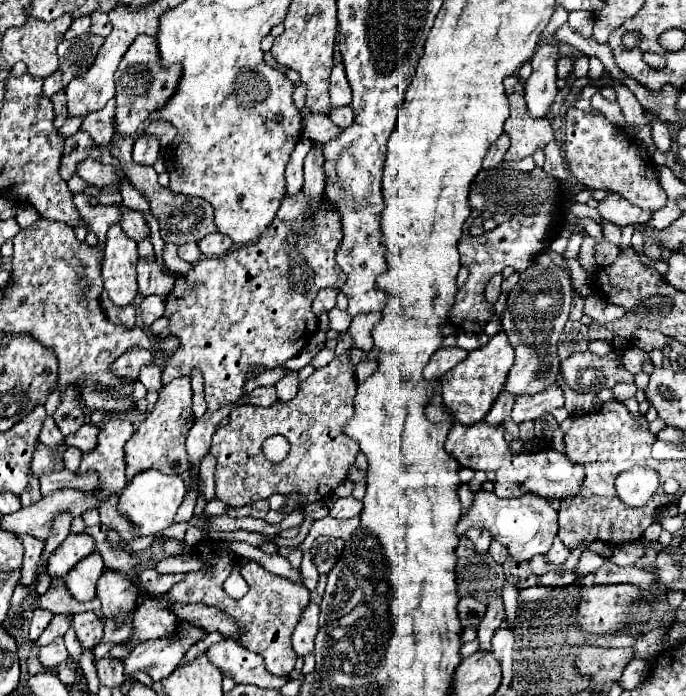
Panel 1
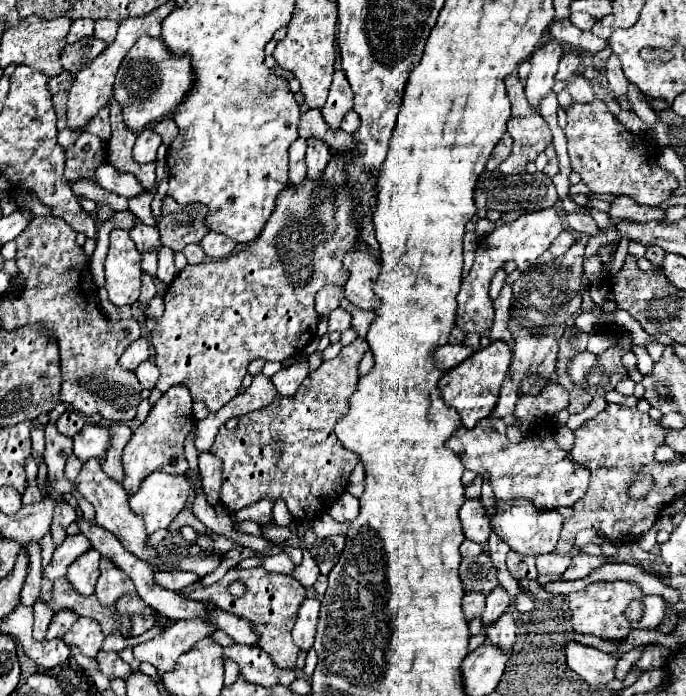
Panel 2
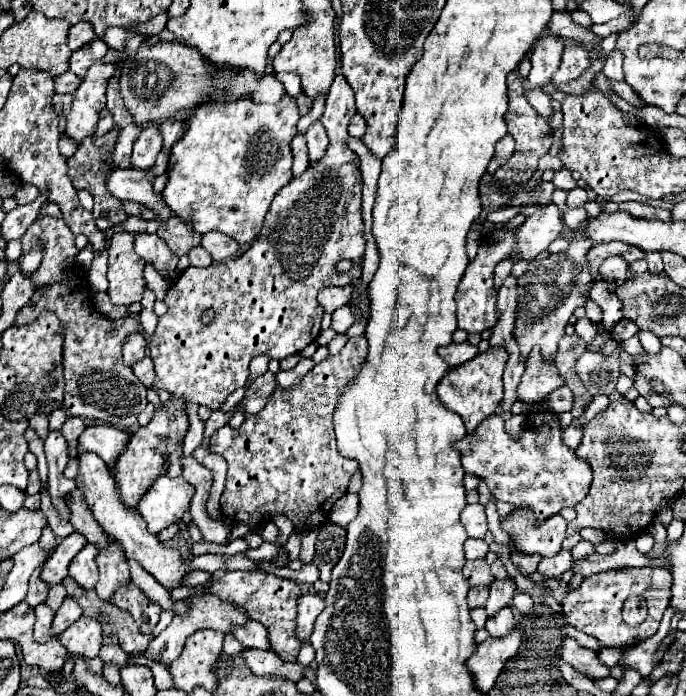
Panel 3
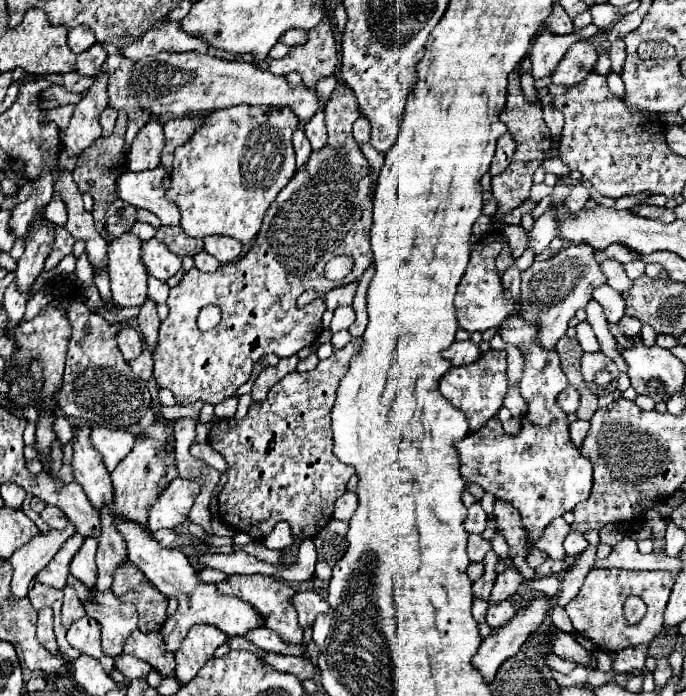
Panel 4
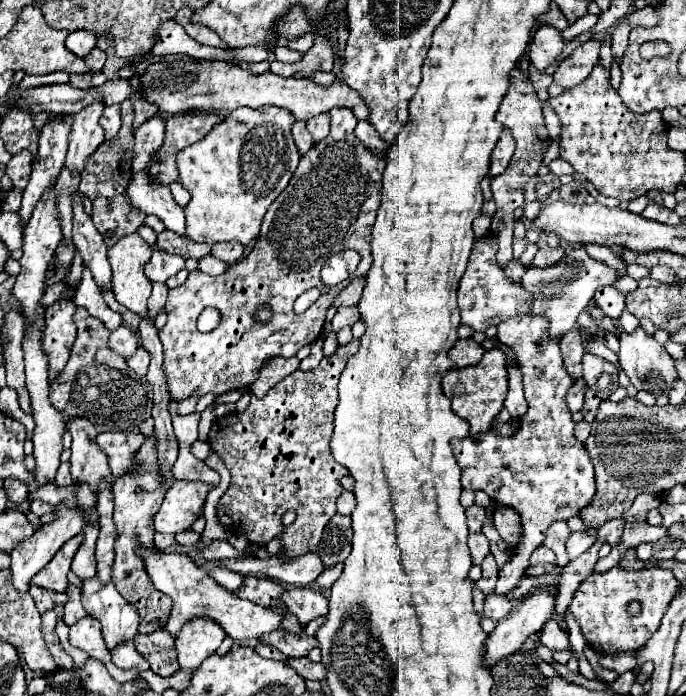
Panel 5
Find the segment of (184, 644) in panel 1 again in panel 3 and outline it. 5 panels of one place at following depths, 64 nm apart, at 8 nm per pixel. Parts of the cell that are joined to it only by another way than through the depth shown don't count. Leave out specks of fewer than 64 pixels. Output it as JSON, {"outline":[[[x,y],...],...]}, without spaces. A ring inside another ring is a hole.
{"outline":[[[196,592],[196,594],[188,596],[186,600],[190,602],[190,610],[186,614],[174,616],[172,624],[160,636],[150,640],[148,648],[142,654],[142,656],[146,656],[152,662],[162,664],[164,668],[168,668],[176,660],[176,656],[180,656],[180,652],[182,652],[188,636],[192,636],[192,632],[198,632],[202,628],[204,630],[210,628],[210,630],[218,630],[218,632],[230,632],[230,626],[238,626],[238,624],[246,624],[248,622],[248,616],[240,608],[236,608],[232,604],[224,604],[222,600],[218,600],[216,596],[212,596],[208,592]]]}

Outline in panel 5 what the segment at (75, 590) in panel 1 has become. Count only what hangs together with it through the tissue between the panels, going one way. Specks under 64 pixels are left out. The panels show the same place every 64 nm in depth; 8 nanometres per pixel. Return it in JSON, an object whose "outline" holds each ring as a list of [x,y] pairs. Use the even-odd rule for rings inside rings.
{"outline":[[[86,526],[84,542],[72,560],[72,572],[80,580],[92,580],[96,576],[96,558],[94,558],[96,538],[98,538],[98,526]]]}

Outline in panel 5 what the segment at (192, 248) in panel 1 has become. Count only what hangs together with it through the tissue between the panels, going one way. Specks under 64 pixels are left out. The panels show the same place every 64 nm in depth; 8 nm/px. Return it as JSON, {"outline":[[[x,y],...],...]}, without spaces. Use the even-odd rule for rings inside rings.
{"outline":[[[208,254],[208,256],[204,256],[204,258],[198,260],[198,270],[204,272],[204,274],[218,276],[218,274],[222,274],[226,268],[228,268],[228,264],[222,262],[222,260],[218,260],[218,258],[214,258],[212,254]]]}

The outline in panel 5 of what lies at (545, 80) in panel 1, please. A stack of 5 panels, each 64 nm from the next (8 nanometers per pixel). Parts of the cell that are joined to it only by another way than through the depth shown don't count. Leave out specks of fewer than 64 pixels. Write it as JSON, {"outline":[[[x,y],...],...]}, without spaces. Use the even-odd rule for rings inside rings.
{"outline":[[[540,26],[530,42],[530,62],[538,72],[544,72],[548,66],[552,66],[558,56],[562,54],[562,50],[566,48],[566,40],[562,38],[560,32],[556,32],[550,26]]]}

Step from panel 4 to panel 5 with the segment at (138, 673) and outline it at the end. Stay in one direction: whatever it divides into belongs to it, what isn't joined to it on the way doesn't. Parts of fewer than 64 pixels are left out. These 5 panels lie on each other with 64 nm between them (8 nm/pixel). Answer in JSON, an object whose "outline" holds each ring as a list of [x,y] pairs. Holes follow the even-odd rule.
{"outline":[[[132,640],[120,644],[114,652],[112,652],[112,662],[122,668],[122,670],[134,670],[134,672],[144,672],[148,670],[148,662],[134,650]]]}

